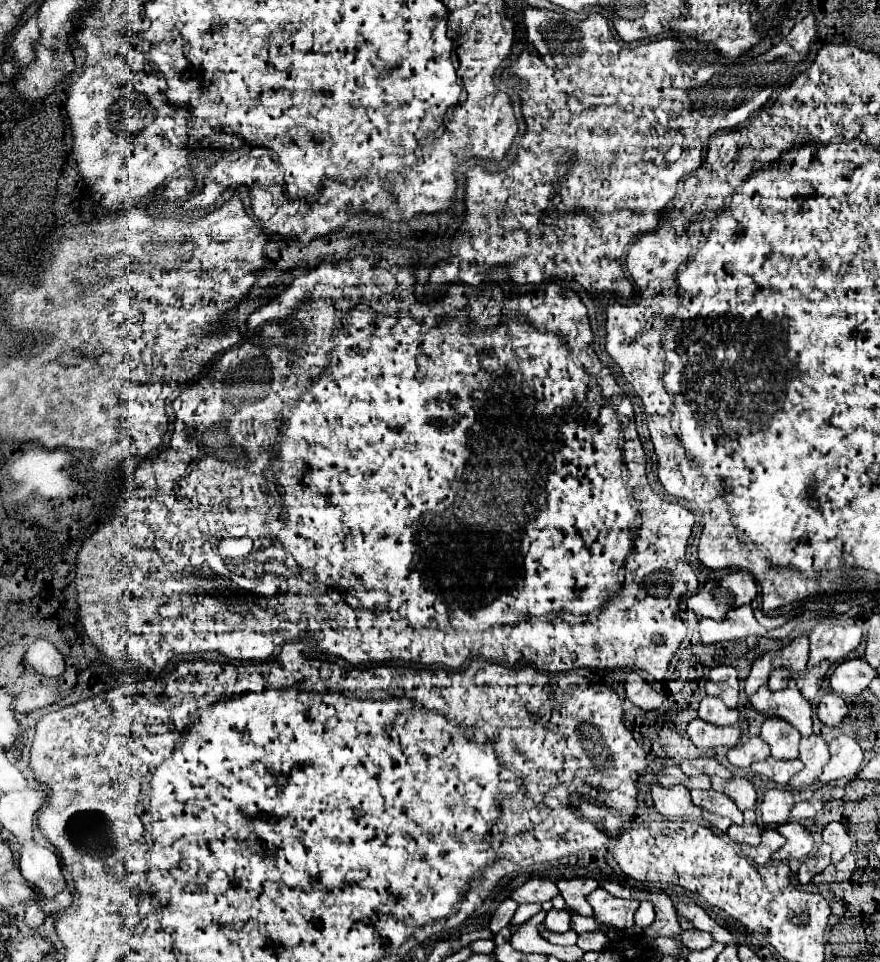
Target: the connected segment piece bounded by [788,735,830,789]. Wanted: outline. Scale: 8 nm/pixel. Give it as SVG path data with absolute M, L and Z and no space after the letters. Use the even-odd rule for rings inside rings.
M812 735L810 739L802 739L800 741L800 757L798 759L804 763L804 769L790 779L788 785L792 789L808 787L808 785L812 785L820 777L822 767L830 759L828 743L820 735Z

